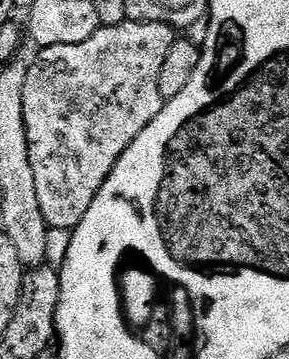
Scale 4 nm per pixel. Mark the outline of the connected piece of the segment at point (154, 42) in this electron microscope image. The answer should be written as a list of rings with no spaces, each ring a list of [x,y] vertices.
[[[126,20],[117,26],[101,26],[90,36],[90,40],[82,40],[82,44],[58,44],[57,46],[45,46],[39,51],[36,59],[31,59],[26,72],[26,84],[22,88],[22,108],[26,118],[26,140],[28,141],[28,155],[30,156],[30,169],[34,172],[34,188],[38,191],[38,204],[42,216],[47,220],[53,231],[65,230],[71,232],[77,224],[84,219],[90,204],[96,203],[98,192],[112,177],[112,169],[120,164],[125,157],[130,144],[136,142],[139,134],[152,125],[154,119],[160,117],[166,108],[166,99],[162,92],[158,92],[158,72],[162,72],[162,63],[166,61],[166,55],[170,52],[170,44],[174,44],[178,37],[177,31],[164,22],[133,22]]]

